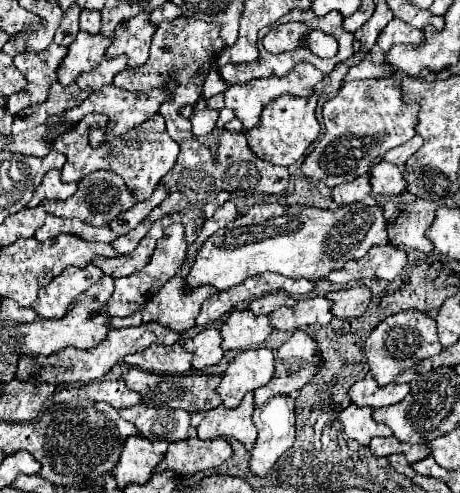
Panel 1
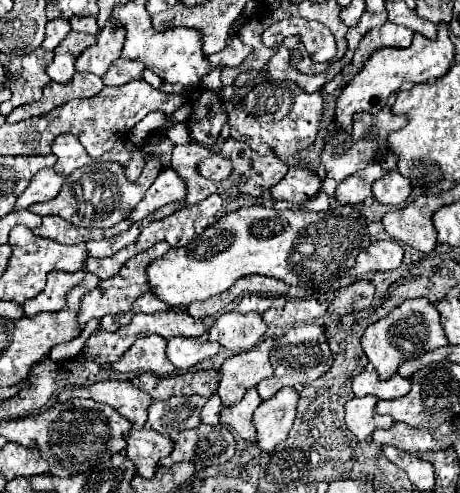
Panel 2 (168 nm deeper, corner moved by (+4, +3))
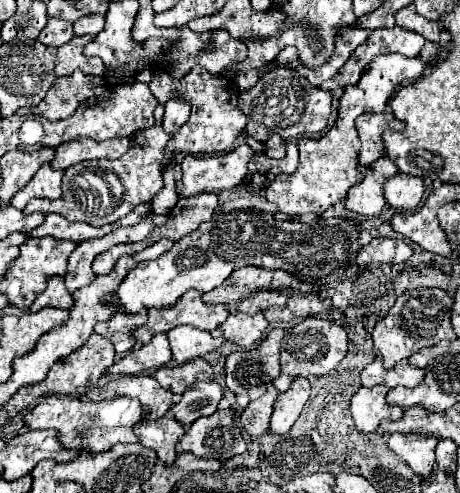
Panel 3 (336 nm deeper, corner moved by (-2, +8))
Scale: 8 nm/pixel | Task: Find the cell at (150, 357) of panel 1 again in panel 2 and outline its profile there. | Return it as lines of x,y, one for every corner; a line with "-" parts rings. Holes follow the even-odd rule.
157,335
141,337
133,343
133,347
121,357
121,361
113,363
111,369
119,373
157,373
157,375
169,375
175,371
171,361
165,355
167,341

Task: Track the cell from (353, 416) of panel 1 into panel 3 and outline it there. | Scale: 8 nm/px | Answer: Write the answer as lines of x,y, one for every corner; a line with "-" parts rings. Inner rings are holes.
387,386
359,388
355,392
355,396
351,398
351,416
353,416
359,432
365,432
365,434
375,432
383,418
399,420
403,416
401,408
389,406
385,402
387,392
389,392

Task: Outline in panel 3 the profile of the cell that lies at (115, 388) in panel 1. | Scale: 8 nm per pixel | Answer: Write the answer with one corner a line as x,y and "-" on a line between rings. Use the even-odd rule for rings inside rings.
121,376
107,382
101,388
93,388
85,392
87,400
111,400
119,396
133,396
143,406
143,418
157,420
161,418
173,404
173,394
159,388
157,380
151,376

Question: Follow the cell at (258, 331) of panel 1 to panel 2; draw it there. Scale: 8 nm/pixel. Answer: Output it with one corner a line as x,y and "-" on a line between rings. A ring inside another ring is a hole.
225,313
209,329
209,341
215,341
231,351
247,351
259,343
267,325
259,313

